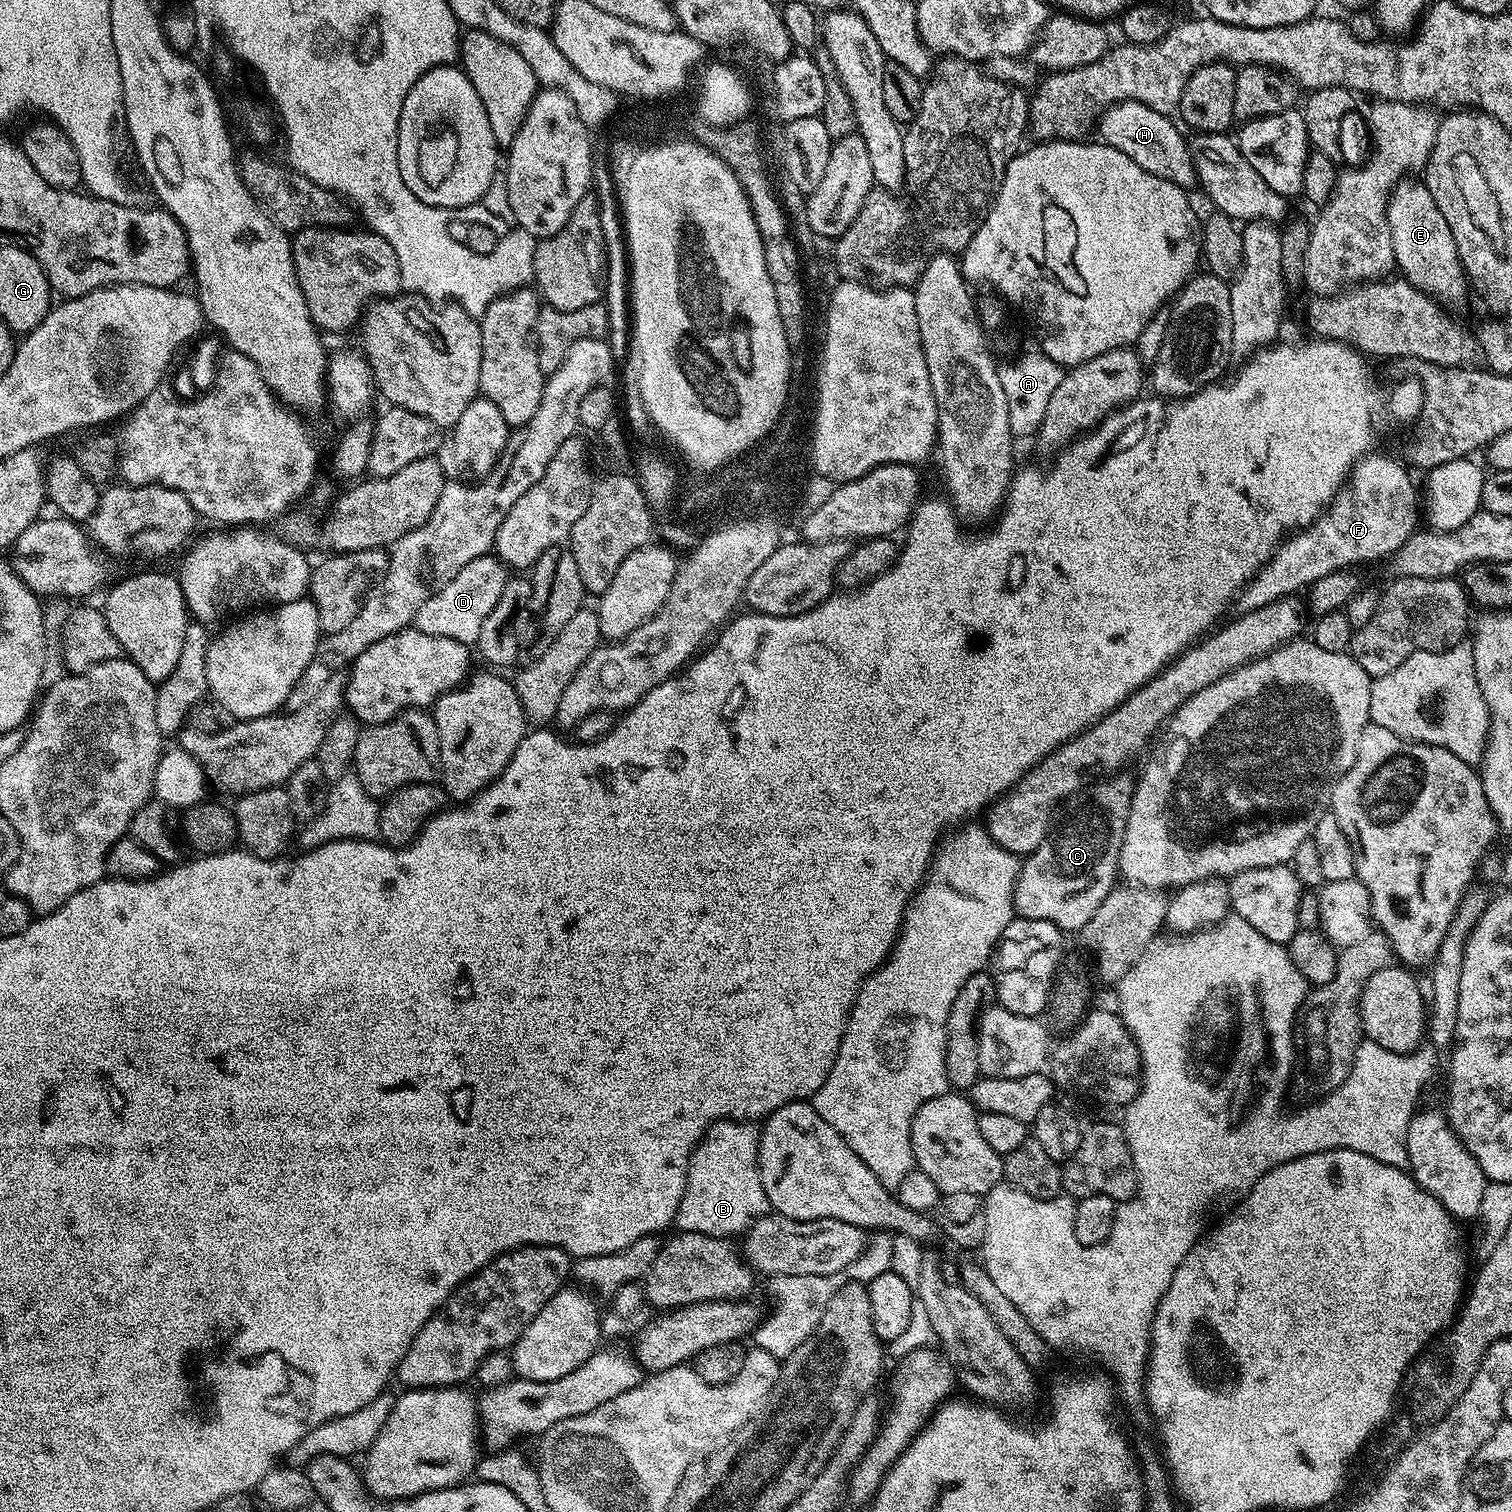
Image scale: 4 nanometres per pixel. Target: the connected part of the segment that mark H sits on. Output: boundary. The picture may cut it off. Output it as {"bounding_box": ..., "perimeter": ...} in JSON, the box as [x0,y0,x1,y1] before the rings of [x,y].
{"bounding_box":[1098,100,1198,190],"perimeter":[[[1127,100],[1105,110],[1098,121],[1099,139],[1114,150],[1122,150],[1130,162],[1138,162],[1142,170],[1158,178],[1166,178],[1185,190],[1198,184],[1196,161],[1192,158],[1189,141],[1176,129],[1177,121],[1171,115],[1154,110],[1142,102]]]}

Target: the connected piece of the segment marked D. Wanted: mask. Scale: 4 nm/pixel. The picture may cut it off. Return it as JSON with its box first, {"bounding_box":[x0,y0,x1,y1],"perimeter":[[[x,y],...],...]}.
{"bounding_box":[414,555,509,646],"perimeter":[[[495,555],[479,556],[466,562],[466,566],[462,566],[462,570],[458,570],[458,574],[454,574],[454,578],[442,586],[442,590],[435,592],[420,607],[414,627],[426,634],[454,638],[469,646],[475,645],[482,630],[482,622],[486,622],[486,614],[498,606],[498,598],[502,598],[504,584],[509,579],[509,569]]]}

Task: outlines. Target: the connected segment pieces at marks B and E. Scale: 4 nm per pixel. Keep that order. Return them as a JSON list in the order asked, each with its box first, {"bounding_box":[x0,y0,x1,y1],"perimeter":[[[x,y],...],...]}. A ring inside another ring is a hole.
[{"bounding_box":[674,1120,770,1238],"perimeter":[[[718,1120],[708,1128],[707,1134],[700,1140],[700,1144],[692,1152],[692,1161],[688,1163],[688,1181],[686,1190],[682,1194],[682,1202],[678,1206],[678,1214],[674,1221],[675,1227],[682,1232],[693,1232],[694,1234],[706,1234],[707,1236],[723,1236],[725,1238],[736,1238],[748,1231],[753,1220],[765,1215],[769,1211],[770,1205],[766,1198],[766,1190],[762,1186],[760,1177],[760,1128],[755,1123],[742,1120]]]},{"bounding_box":[1388,178,1470,310],"perimeter":[[[1405,178],[1396,185],[1388,197],[1388,229],[1399,275],[1445,308],[1456,310],[1467,298],[1468,288],[1470,292],[1470,281],[1462,252],[1460,256],[1456,245],[1457,233],[1442,218],[1442,210],[1438,210],[1438,202],[1434,202],[1427,184],[1416,178]]]}]

